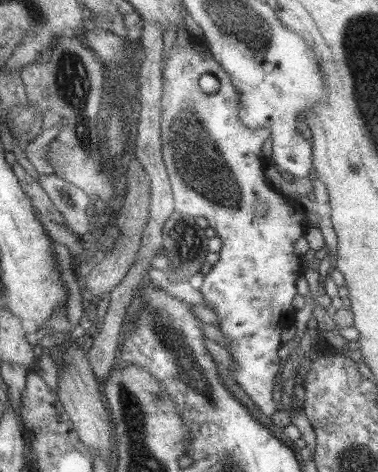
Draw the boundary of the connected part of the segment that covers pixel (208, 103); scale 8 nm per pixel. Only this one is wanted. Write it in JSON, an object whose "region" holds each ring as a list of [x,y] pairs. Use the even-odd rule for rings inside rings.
{"region":[[[188,43],[186,47],[172,47],[169,50],[168,56],[165,59],[164,69],[162,70],[162,95],[160,98],[160,141],[162,159],[166,168],[166,173],[169,179],[169,184],[171,187],[172,197],[173,197],[173,210],[179,214],[184,214],[185,216],[203,216],[207,221],[208,226],[213,228],[216,235],[220,238],[222,242],[221,249],[218,251],[219,260],[213,264],[209,273],[203,276],[203,282],[201,288],[199,288],[199,294],[203,297],[203,301],[207,302],[208,308],[210,308],[213,313],[215,313],[215,318],[217,319],[217,327],[219,327],[219,332],[223,337],[229,339],[228,351],[231,355],[232,360],[234,360],[235,369],[231,369],[231,376],[235,380],[235,384],[239,386],[239,389],[249,397],[249,400],[253,405],[257,406],[261,410],[262,414],[270,417],[275,409],[275,382],[282,368],[283,361],[277,357],[277,348],[282,344],[279,341],[280,332],[282,328],[289,328],[294,325],[294,317],[296,315],[296,309],[291,305],[293,302],[293,297],[297,294],[295,287],[297,277],[299,277],[303,271],[301,270],[300,257],[293,252],[293,247],[295,246],[295,241],[297,238],[304,236],[304,232],[307,229],[308,223],[305,218],[306,211],[309,210],[308,205],[304,201],[292,200],[286,197],[283,193],[274,189],[274,187],[269,183],[267,179],[263,176],[263,158],[261,158],[261,145],[267,138],[269,138],[270,130],[268,128],[247,128],[239,119],[237,112],[237,93],[230,84],[230,76],[227,74],[226,70],[223,70],[219,63],[213,60],[211,53],[202,56],[200,52],[197,52],[191,43]],[[201,74],[213,74],[219,82],[219,88],[212,95],[203,92],[199,87],[197,80]],[[256,200],[264,202],[266,206],[265,212],[259,216],[255,214]]]}

